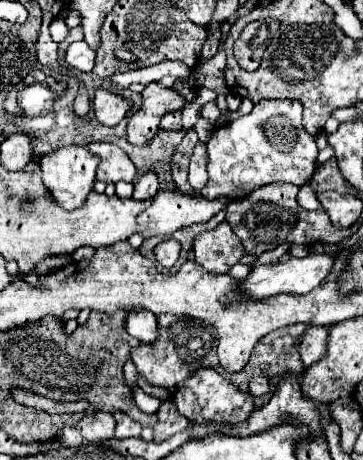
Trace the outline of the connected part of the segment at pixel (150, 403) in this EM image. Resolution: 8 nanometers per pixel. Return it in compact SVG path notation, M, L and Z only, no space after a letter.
M135 389L135 391L133 391L133 399L135 399L137 407L139 407L143 413L149 413L149 415L155 415L157 409L159 409L159 405L161 405L161 401L159 401L157 397L151 397L151 395L143 393L141 389Z

